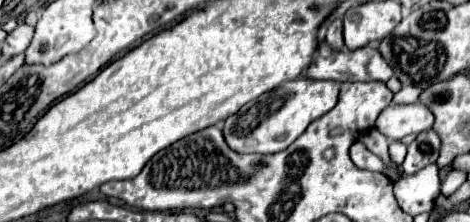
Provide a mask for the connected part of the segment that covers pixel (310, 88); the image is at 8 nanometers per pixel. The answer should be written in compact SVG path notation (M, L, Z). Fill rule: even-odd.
M300 77L288 81L286 85L274 89L274 93L264 93L258 101L250 101L238 113L230 115L224 121L224 139L230 149L238 153L276 153L286 149L296 141L306 127L328 113L338 101L338 83L336 81L314 81Z

